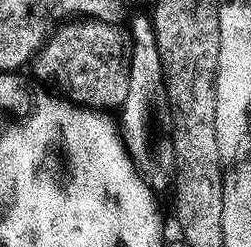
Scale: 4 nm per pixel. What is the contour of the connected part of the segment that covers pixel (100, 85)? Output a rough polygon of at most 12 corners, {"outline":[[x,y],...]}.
{"outline":[[97,16],[62,22],[31,63],[82,107],[120,107],[127,38]]}

